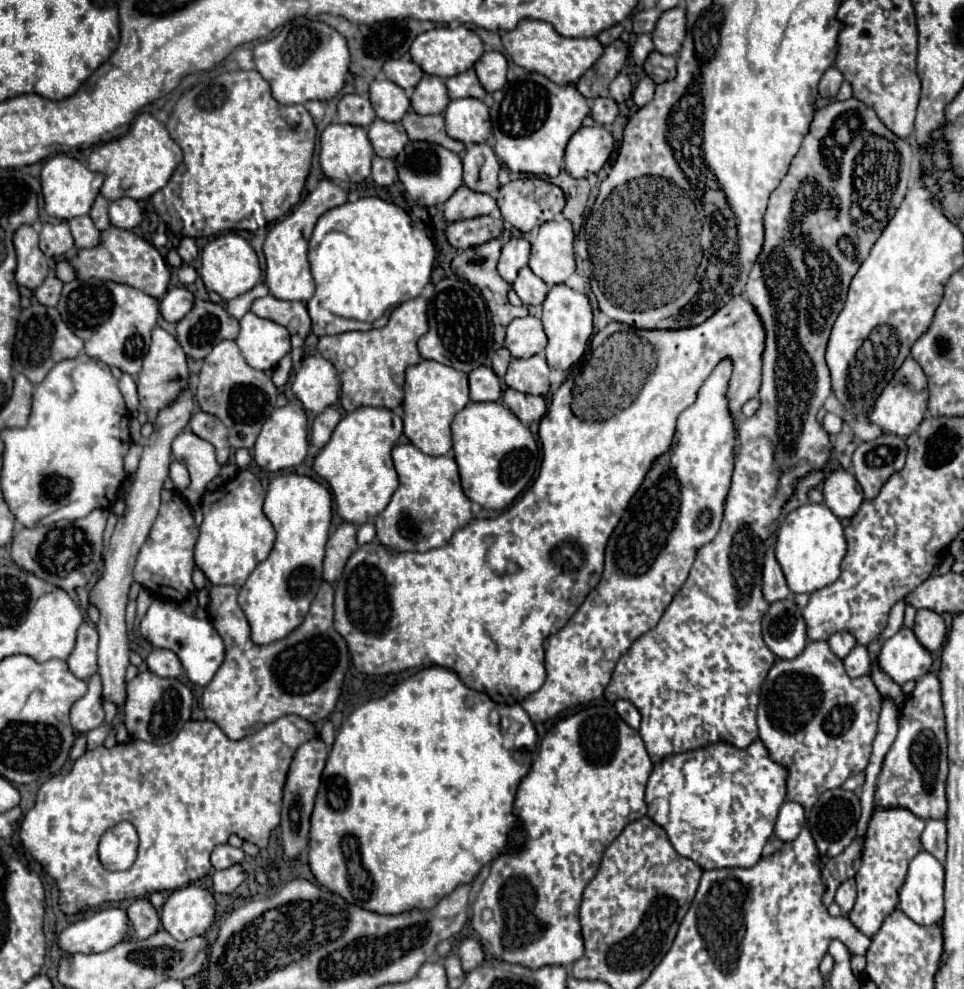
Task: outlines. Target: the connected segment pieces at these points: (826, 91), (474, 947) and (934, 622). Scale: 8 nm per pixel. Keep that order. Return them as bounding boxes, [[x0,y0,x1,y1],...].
[[819,68,843,98],[459,938,485,972],[913,610,945,652]]

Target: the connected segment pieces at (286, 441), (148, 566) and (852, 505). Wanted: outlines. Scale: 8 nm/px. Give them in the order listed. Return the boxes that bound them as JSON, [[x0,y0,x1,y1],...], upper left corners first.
[[253,400,309,472],[133,490,199,600],[823,470,863,518]]

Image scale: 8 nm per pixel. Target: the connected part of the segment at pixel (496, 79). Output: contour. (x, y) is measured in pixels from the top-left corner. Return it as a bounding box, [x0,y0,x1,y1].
[475,52,507,92]

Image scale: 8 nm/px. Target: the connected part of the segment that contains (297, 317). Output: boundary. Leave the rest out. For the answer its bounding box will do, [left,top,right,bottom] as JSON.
[251,294,311,338]

